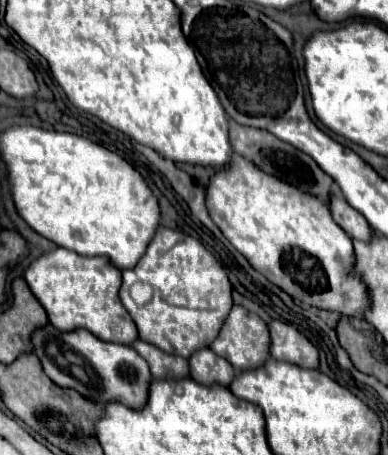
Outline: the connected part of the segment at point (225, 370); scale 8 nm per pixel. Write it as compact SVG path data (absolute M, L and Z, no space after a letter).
M200 349L192 353L188 365L190 377L198 383L220 383L226 387L228 381L234 379L234 367L226 359L212 353L210 349Z

